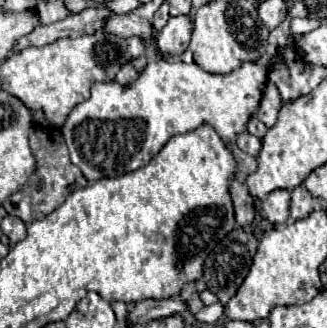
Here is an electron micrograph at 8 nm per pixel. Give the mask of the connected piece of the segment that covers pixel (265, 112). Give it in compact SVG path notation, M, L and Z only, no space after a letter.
M266 81L262 99L260 99L260 105L258 105L258 111L256 111L256 117L258 117L266 127L272 127L272 125L276 123L276 119L278 119L280 105L282 105L282 97L280 97L278 89L274 87L274 83Z

